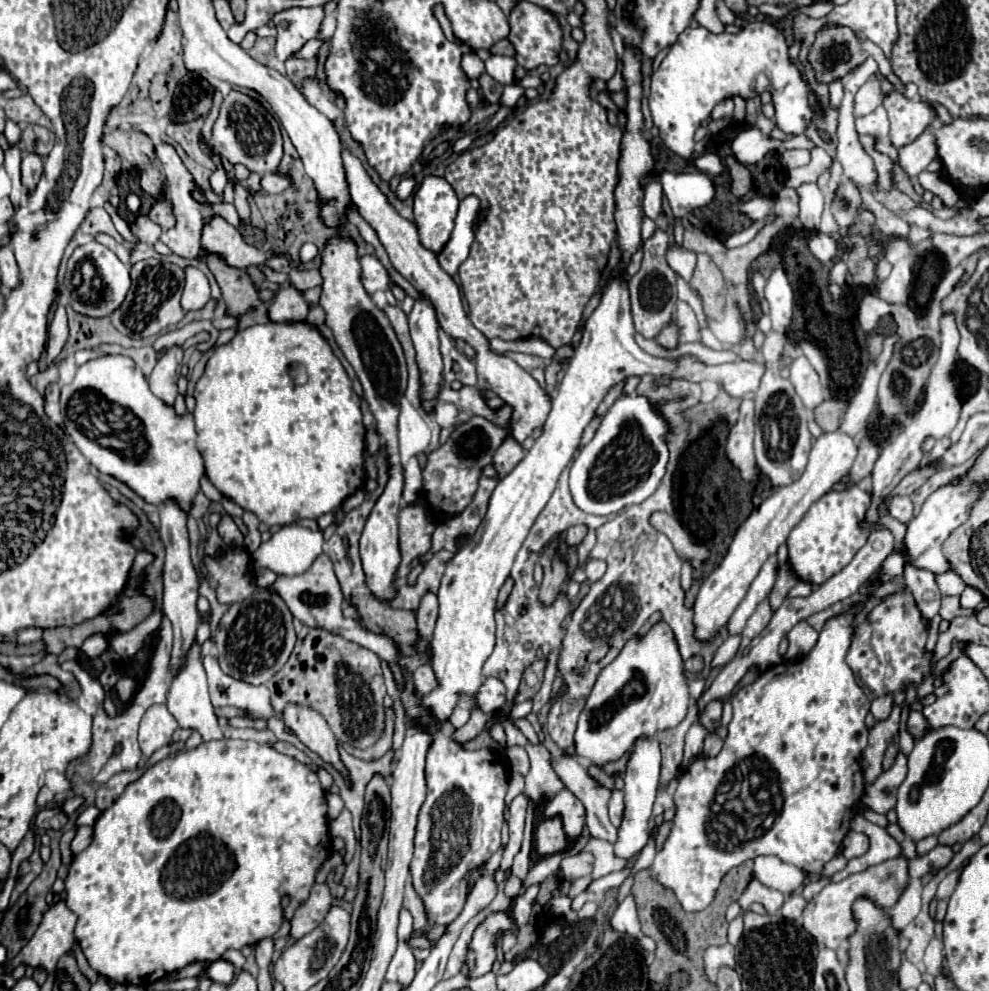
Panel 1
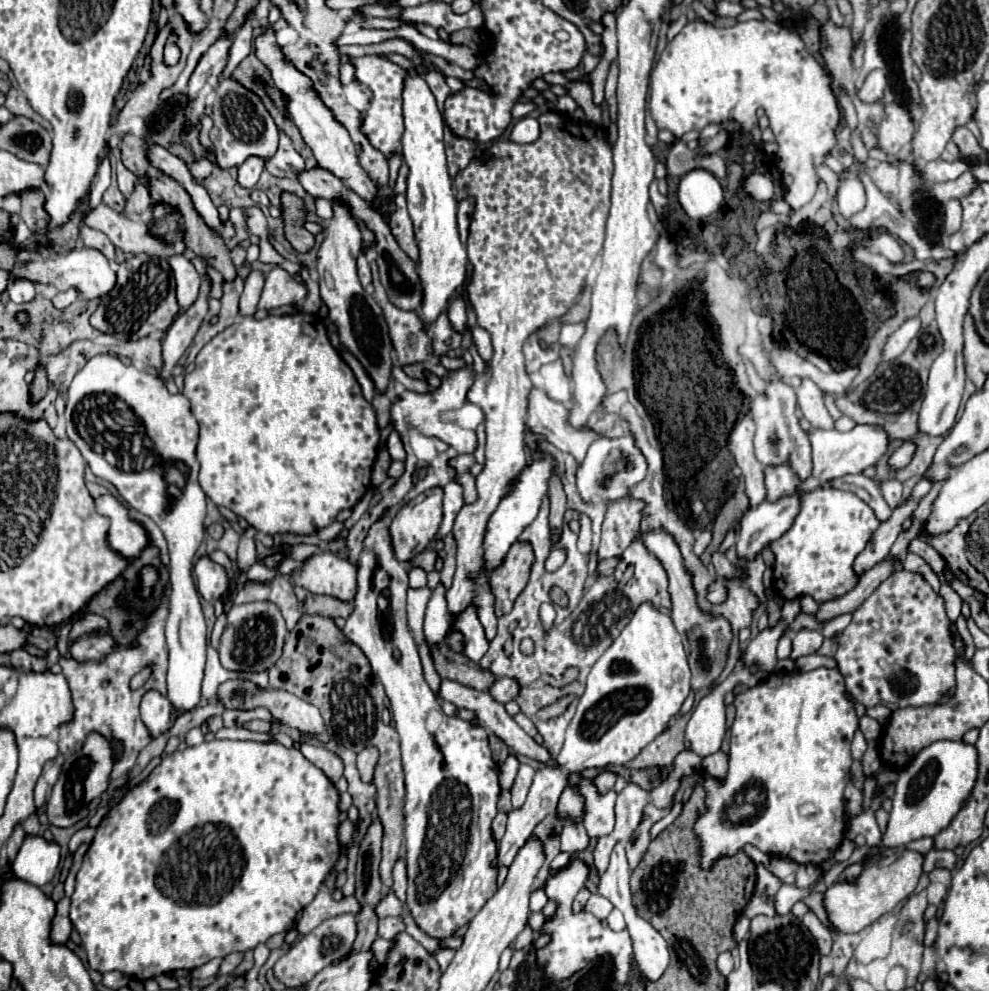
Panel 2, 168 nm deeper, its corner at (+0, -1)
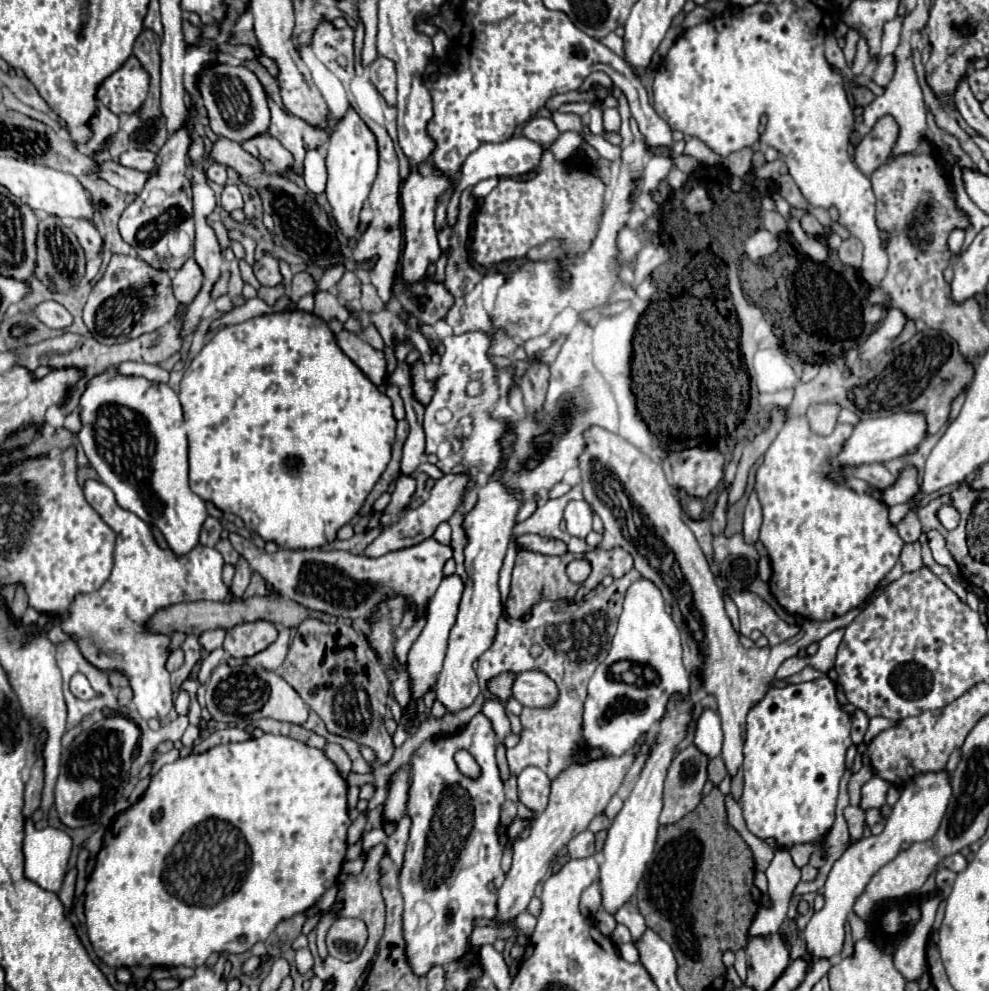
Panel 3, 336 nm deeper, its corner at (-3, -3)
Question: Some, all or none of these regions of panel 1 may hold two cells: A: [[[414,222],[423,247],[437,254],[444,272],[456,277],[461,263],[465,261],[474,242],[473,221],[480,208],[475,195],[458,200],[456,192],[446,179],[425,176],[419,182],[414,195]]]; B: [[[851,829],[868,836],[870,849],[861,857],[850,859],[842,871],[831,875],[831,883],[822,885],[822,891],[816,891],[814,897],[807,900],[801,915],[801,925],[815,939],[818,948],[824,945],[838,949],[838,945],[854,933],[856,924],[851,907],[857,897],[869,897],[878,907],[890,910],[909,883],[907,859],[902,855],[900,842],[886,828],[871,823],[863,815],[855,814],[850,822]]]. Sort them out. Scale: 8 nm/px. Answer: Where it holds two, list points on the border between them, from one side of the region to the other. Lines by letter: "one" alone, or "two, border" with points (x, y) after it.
A: two, border (459, 200), (451, 233), (438, 254)
B: two, border (903, 857), (884, 860), (860, 872), (848, 874), (841, 880), (831, 882)

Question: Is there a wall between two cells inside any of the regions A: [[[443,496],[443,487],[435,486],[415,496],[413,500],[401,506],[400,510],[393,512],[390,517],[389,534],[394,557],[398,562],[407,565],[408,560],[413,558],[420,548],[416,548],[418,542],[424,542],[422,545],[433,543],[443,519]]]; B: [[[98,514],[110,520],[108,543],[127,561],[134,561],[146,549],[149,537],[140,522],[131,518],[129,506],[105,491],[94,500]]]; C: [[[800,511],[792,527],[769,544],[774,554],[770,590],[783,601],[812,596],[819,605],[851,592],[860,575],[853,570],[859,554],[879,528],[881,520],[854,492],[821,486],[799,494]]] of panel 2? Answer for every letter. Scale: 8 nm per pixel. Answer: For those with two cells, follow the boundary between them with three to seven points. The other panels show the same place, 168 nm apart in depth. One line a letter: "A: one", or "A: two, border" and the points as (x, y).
A: one
B: one
C: one

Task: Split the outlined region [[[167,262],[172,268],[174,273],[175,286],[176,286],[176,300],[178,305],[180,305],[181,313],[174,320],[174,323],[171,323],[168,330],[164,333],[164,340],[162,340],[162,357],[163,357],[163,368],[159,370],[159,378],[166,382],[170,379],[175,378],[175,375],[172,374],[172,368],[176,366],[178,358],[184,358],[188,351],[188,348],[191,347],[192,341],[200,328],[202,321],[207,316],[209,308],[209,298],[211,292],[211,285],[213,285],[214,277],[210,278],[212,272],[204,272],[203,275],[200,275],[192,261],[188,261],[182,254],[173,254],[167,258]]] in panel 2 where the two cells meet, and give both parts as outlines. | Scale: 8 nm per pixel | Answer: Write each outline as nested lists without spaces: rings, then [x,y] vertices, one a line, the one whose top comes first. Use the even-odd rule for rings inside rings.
[[[182,254],[169,256],[167,262],[174,273],[176,300],[181,311],[186,311],[198,298],[202,285],[201,275],[194,269],[192,261],[188,261]]]
[[[204,272],[201,275],[202,285],[200,286],[198,298],[195,299],[192,306],[187,307],[186,311],[181,311],[178,317],[171,323],[168,330],[164,333],[164,340],[162,340],[162,357],[163,368],[159,370],[159,378],[166,382],[175,378],[172,374],[172,368],[176,366],[178,358],[184,358],[191,347],[192,341],[200,328],[202,321],[207,316],[209,308],[209,298],[211,292],[211,285],[213,285],[214,277],[210,278],[212,272]]]

